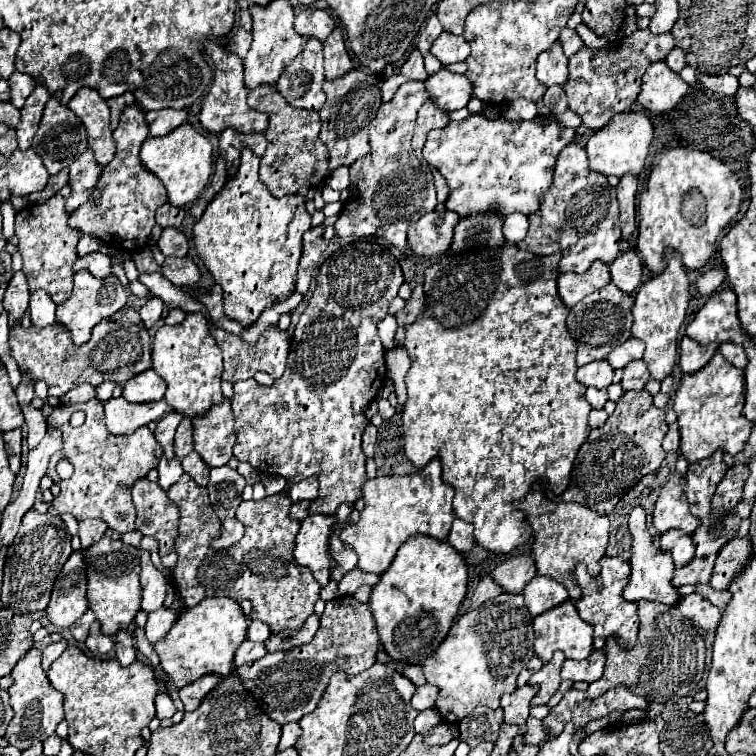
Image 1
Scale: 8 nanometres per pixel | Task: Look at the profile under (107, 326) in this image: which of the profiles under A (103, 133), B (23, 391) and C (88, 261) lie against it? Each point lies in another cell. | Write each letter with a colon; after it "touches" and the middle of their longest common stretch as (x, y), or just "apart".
A: apart
B: touches (29, 379)
C: apart

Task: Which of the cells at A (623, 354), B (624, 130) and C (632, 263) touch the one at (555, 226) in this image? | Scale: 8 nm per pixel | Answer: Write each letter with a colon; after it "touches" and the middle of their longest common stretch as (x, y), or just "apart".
A: apart
B: touches (589, 167)
C: touches (616, 256)

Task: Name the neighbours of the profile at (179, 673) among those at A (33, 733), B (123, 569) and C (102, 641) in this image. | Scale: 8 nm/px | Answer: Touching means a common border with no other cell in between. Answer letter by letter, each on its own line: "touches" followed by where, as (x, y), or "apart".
A: apart
B: apart
C: apart

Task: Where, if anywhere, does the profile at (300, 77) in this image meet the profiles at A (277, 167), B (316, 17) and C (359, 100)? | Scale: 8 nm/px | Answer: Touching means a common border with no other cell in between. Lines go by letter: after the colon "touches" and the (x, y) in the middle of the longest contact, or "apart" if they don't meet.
A: touches (292, 104)
B: touches (314, 36)
C: touches (325, 95)

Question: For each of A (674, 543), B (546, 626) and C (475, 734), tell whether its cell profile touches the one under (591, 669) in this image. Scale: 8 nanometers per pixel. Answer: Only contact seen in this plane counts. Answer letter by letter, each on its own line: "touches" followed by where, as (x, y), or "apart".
A: apart
B: touches (582, 658)
C: apart

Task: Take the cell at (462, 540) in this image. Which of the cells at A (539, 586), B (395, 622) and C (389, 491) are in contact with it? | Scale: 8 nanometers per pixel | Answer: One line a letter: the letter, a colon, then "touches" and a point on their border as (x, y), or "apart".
A: apart
B: touches (453, 547)
C: touches (450, 528)

